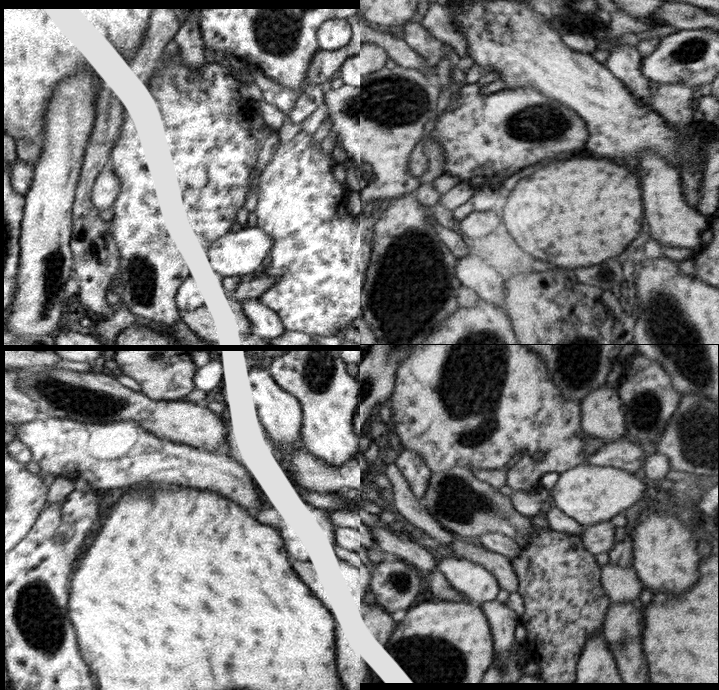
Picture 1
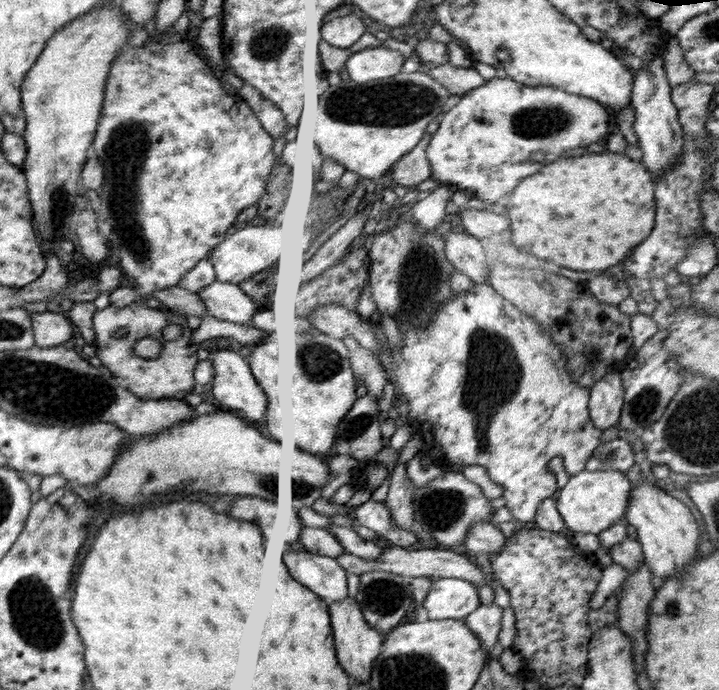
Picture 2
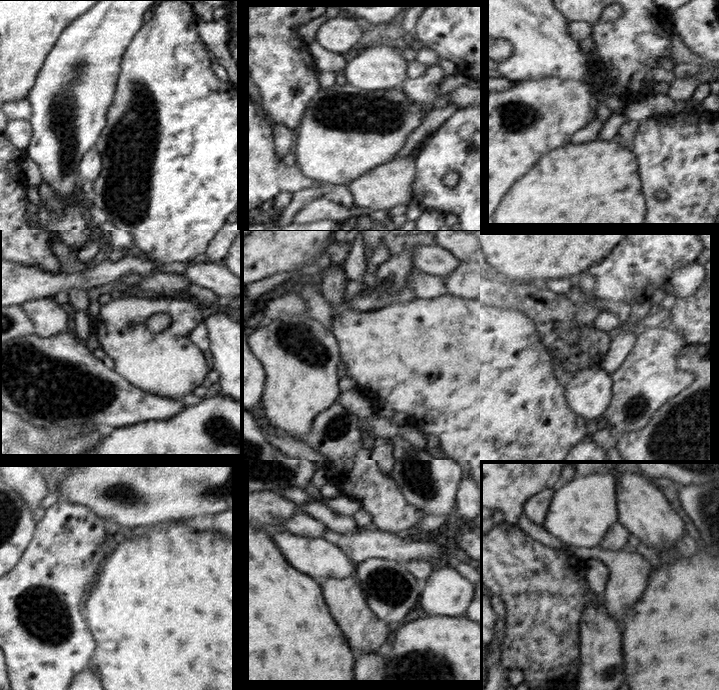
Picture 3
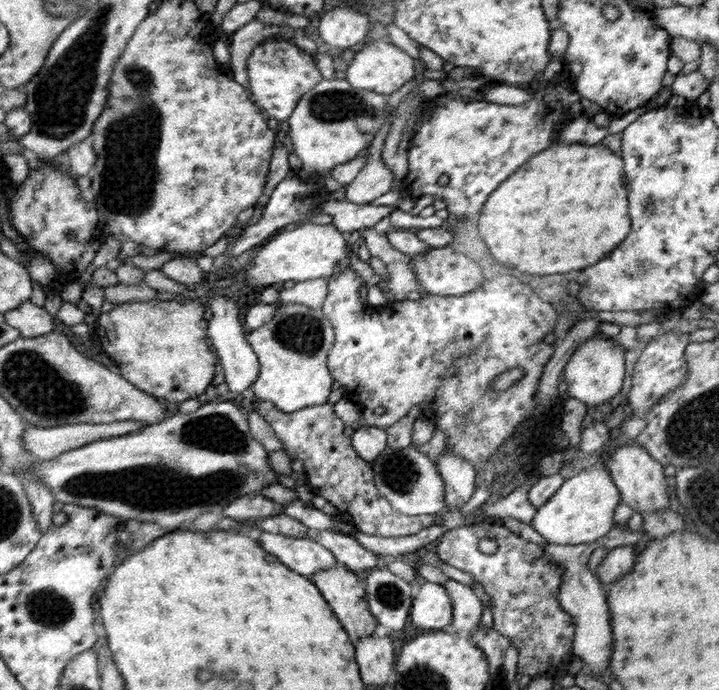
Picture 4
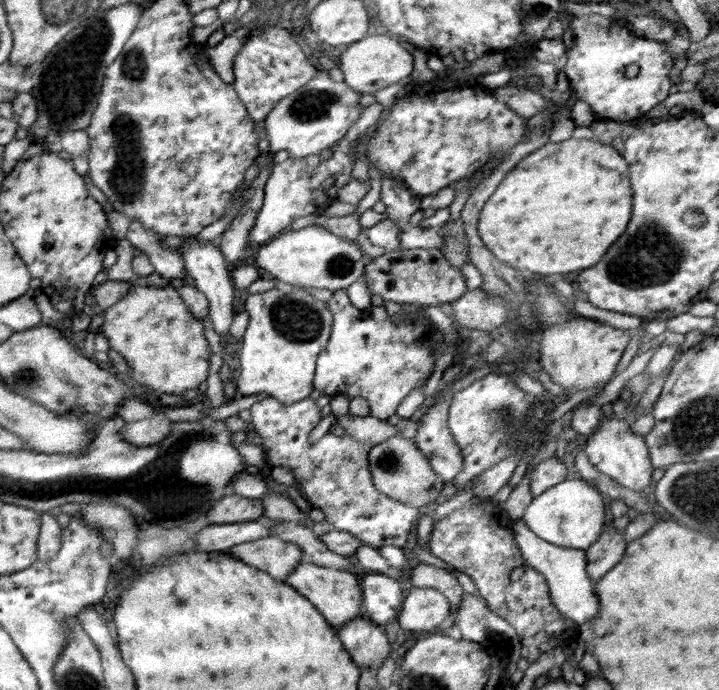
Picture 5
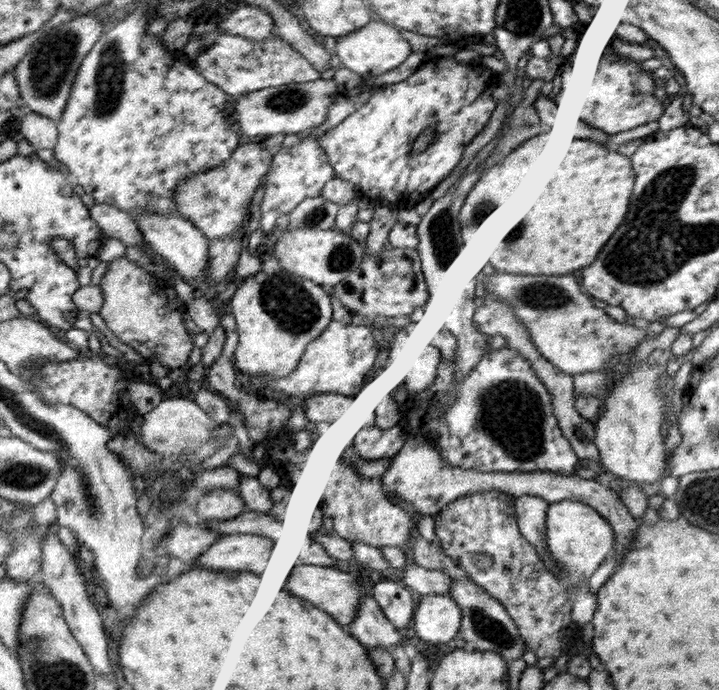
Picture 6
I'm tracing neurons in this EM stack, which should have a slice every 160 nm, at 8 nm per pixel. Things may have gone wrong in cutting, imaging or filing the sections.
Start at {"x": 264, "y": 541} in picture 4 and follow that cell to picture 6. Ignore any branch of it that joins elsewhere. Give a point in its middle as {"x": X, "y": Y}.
{"x": 254, "y": 553}

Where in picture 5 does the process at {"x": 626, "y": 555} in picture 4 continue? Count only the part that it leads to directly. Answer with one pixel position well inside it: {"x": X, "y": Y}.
{"x": 604, "y": 554}

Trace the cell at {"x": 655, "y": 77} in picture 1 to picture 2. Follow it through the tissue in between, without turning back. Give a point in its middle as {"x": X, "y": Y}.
{"x": 718, "y": 43}

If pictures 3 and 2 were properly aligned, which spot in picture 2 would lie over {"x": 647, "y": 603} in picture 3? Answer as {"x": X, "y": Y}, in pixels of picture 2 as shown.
{"x": 656, "y": 589}

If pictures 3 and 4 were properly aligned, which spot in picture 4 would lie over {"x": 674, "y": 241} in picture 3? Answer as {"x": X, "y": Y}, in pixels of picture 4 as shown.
{"x": 679, "y": 241}

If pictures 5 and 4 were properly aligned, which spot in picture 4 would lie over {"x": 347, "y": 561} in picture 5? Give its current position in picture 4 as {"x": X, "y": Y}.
{"x": 354, "y": 559}

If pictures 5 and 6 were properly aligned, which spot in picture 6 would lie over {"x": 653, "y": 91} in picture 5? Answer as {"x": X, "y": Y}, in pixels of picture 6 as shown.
{"x": 656, "y": 102}

